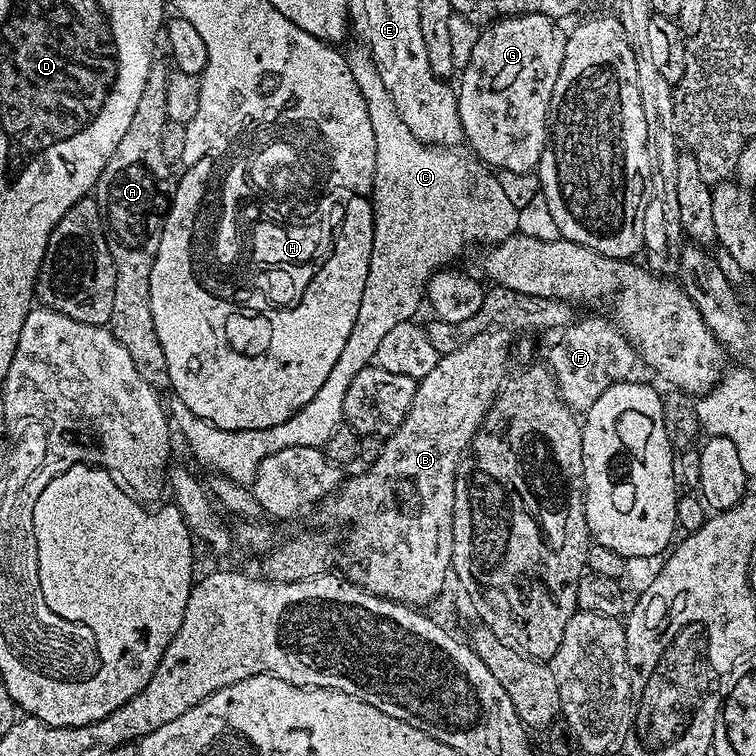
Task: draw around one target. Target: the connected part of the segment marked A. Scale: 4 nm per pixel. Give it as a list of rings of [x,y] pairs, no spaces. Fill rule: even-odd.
[[[154,62],[150,66],[146,87],[142,90],[130,127],[126,129],[126,134],[122,134],[118,146],[114,146],[114,154],[110,154],[110,162],[106,162],[94,189],[116,275],[114,310],[108,324],[114,338],[126,346],[126,354],[130,354],[139,376],[157,390],[172,387],[170,370],[166,370],[166,354],[162,354],[162,342],[158,342],[154,318],[150,314],[150,270],[154,270],[154,258],[158,254],[164,217],[168,215],[170,193],[174,188],[173,169],[163,160],[161,151],[162,126],[169,120],[166,114],[166,86],[170,68],[165,64]]]

